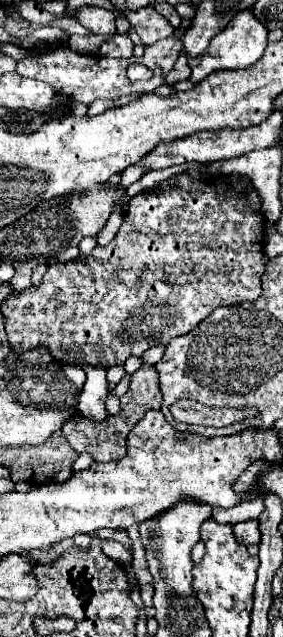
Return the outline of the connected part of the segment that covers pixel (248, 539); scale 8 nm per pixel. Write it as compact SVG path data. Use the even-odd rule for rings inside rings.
M257 519L243 521L243 523L235 525L233 529L235 529L235 539L237 539L241 545L249 547L249 545L255 545L255 543L259 543L259 537L261 537L261 533L259 533L259 521L257 521Z

